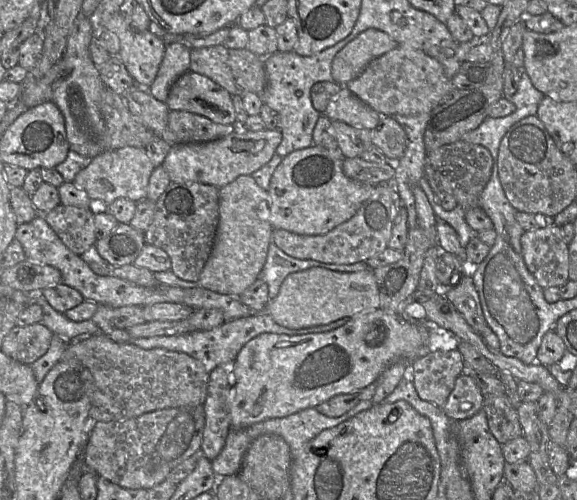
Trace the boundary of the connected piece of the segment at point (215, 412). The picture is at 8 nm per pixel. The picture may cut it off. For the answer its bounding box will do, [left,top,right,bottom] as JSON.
[201,361,234,461]

